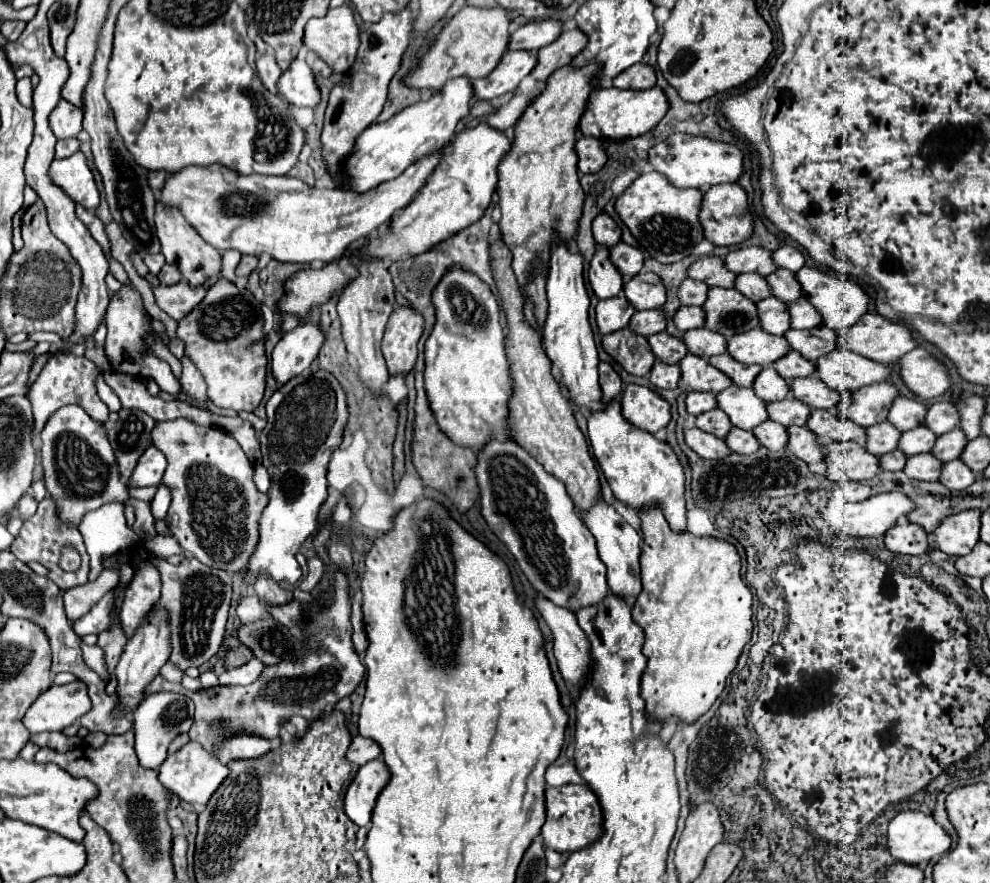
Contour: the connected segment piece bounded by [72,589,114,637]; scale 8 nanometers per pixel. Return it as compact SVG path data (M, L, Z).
M110 589L84 617L76 619L72 623L74 633L78 637L84 637L88 633L102 633L104 629L110 627L110 611L112 611L112 603L114 603L114 589Z

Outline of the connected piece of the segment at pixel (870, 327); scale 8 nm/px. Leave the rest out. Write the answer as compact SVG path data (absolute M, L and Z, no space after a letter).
M866 313L866 315L862 315L862 319L856 325L838 333L838 345L846 351L858 353L862 357L868 357L868 359L884 363L884 365L896 363L906 351L912 351L916 347L914 339L912 339L912 333L904 325L892 323L878 313Z

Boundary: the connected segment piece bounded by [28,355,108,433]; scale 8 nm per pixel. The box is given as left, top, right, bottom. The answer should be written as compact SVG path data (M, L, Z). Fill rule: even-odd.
M56 355L46 363L42 369L42 375L34 381L34 385L28 391L28 399L32 403L32 415L34 415L34 433L40 433L50 415L54 415L60 407L70 403L80 403L86 413L90 413L92 419L106 423L108 419L108 407L98 399L98 393L94 391L94 375L96 365L86 357L74 357L74 355Z

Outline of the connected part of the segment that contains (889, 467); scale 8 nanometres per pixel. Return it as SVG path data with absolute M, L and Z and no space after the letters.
M898 449L878 457L882 471L902 471L902 467L906 465L906 459L908 459L908 457L902 455L902 451L898 451Z

